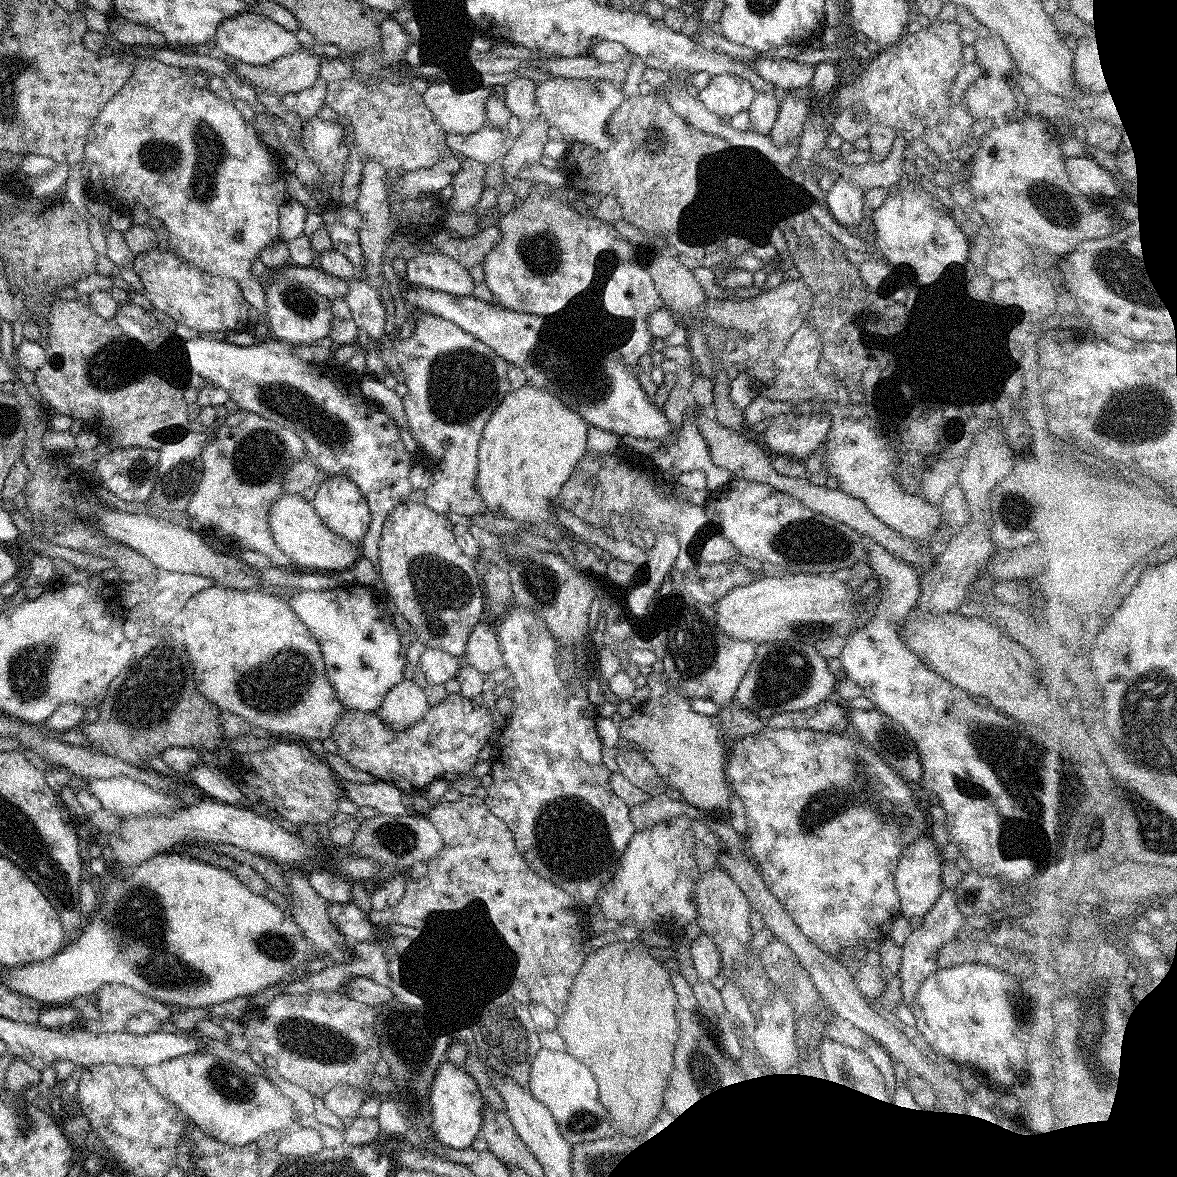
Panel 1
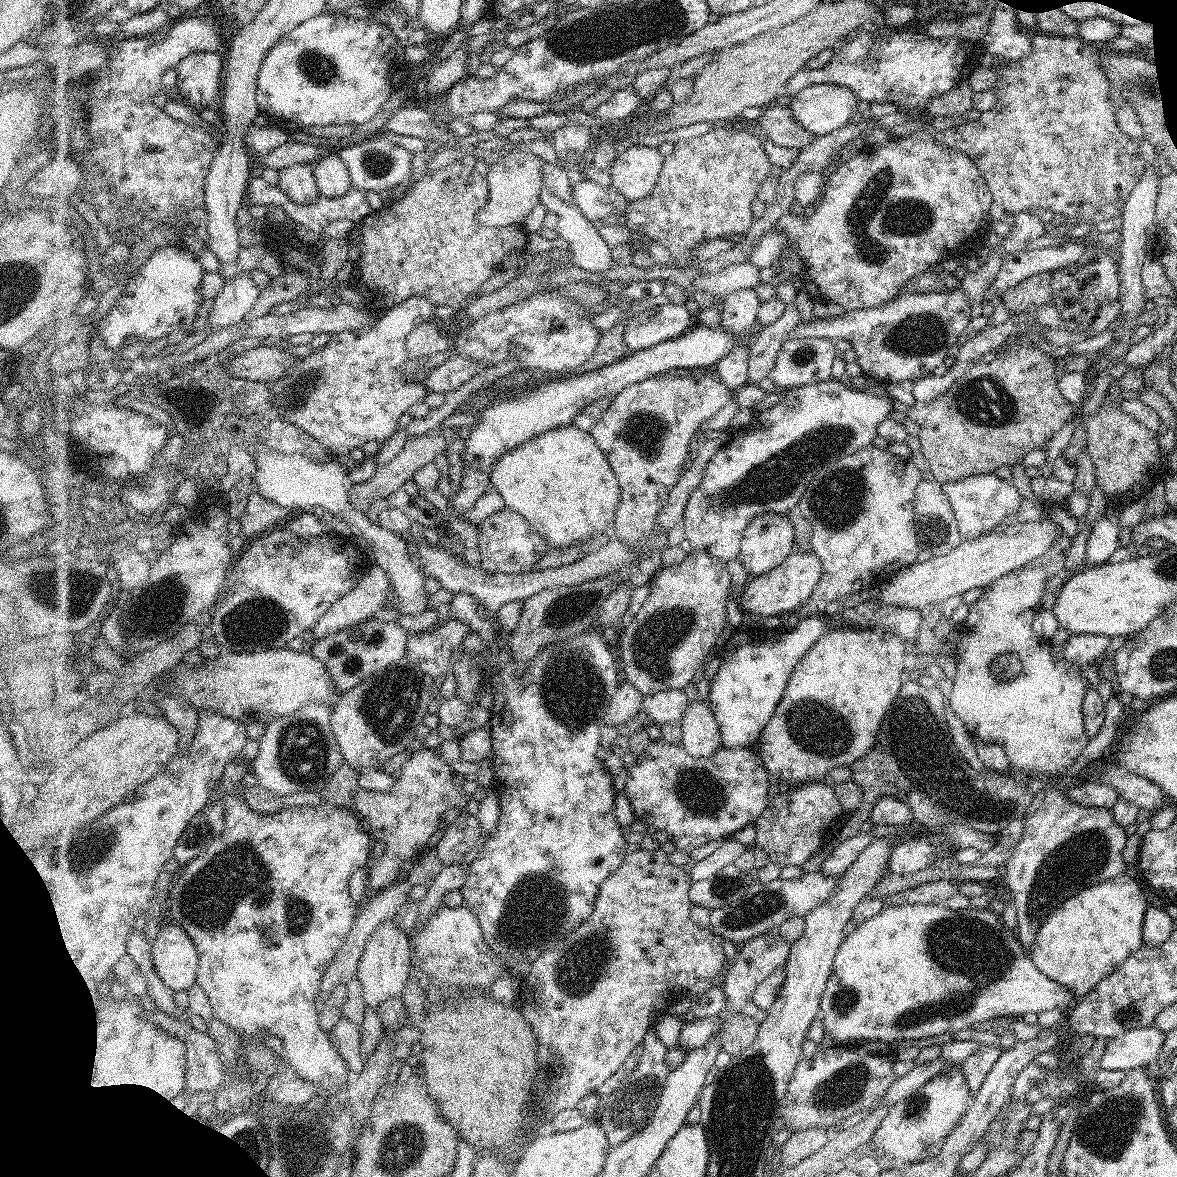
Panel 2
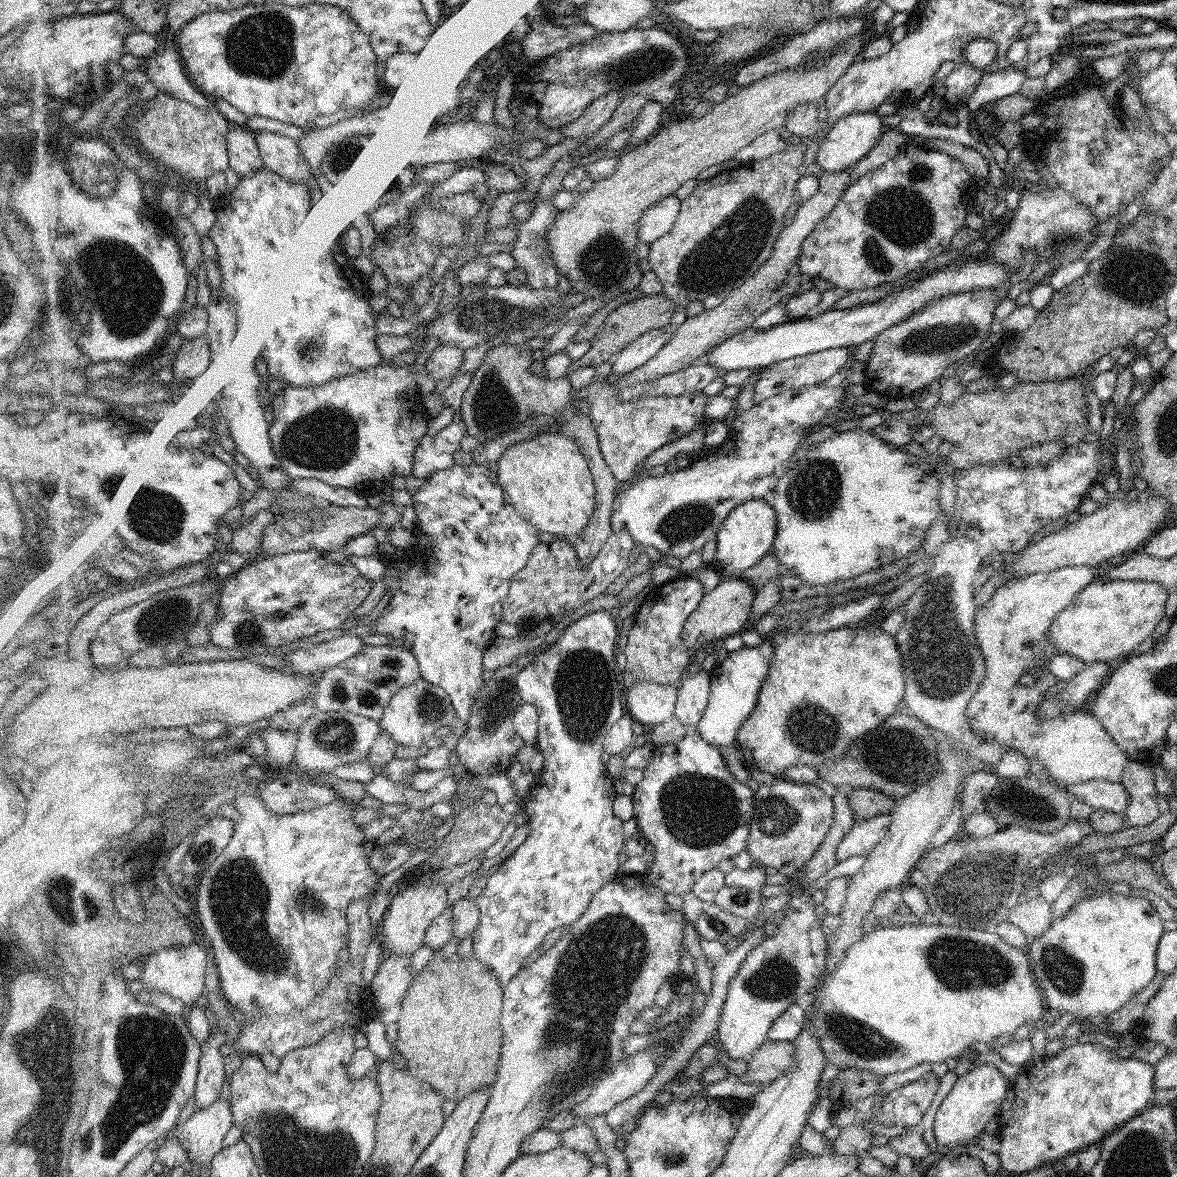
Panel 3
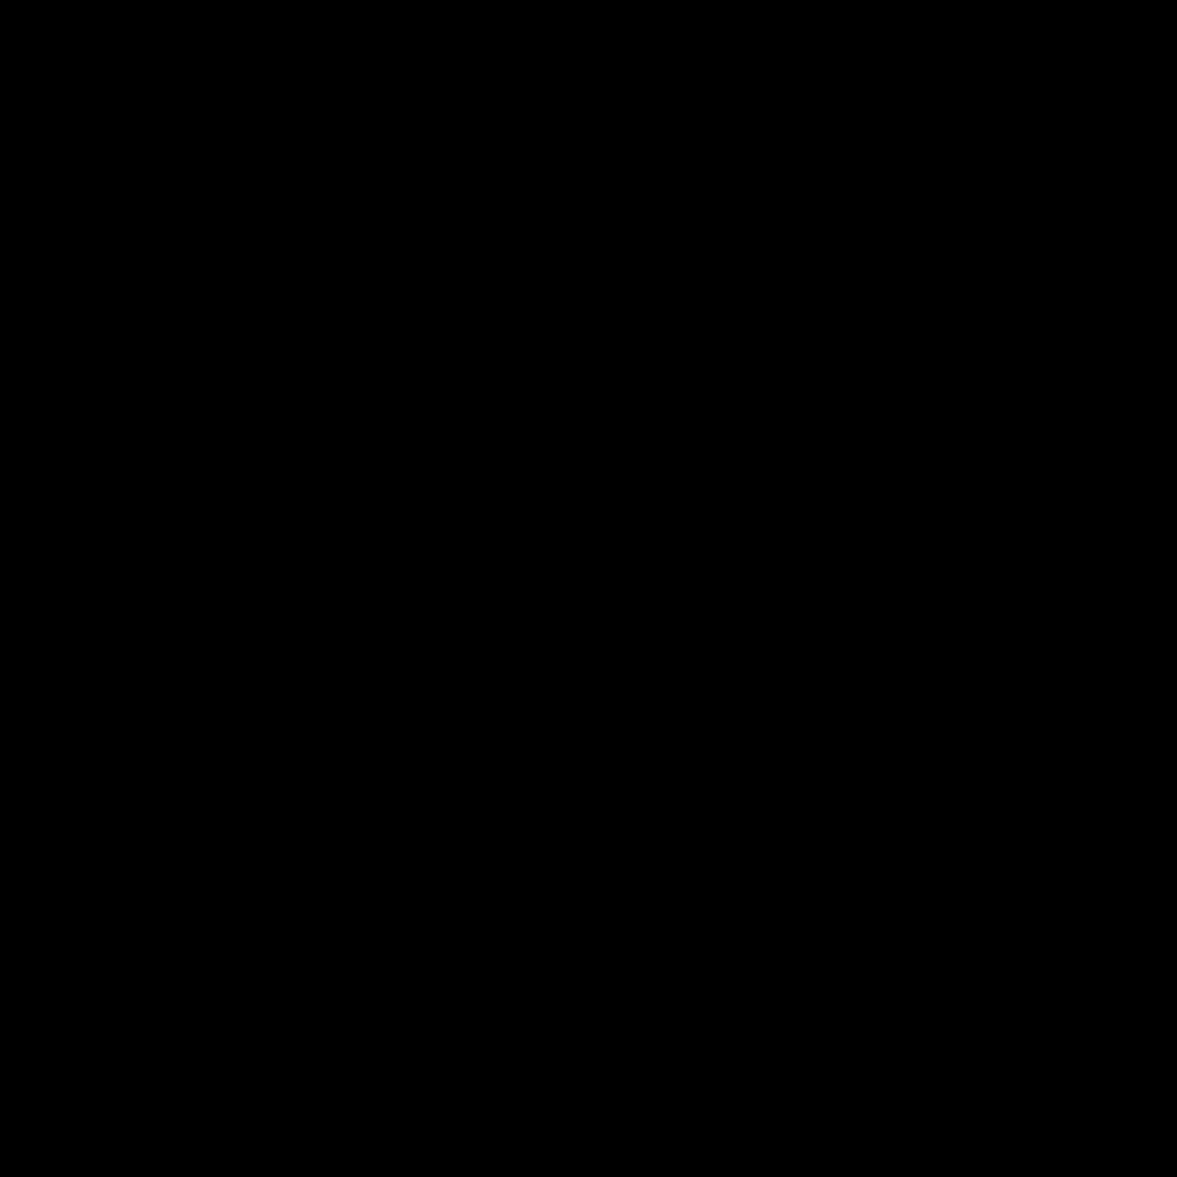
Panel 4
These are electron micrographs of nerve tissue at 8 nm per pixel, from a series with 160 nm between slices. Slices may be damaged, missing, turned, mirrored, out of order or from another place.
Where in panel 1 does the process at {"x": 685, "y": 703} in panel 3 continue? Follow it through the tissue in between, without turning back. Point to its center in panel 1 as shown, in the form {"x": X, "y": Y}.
{"x": 404, "y": 707}

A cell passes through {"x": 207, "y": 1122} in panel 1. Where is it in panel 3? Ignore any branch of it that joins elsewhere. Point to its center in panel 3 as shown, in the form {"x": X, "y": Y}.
{"x": 975, "y": 1100}

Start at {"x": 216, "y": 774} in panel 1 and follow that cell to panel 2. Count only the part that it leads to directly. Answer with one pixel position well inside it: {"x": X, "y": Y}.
{"x": 836, "y": 863}

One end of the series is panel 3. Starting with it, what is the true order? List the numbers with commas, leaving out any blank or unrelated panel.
3, 2, 1

